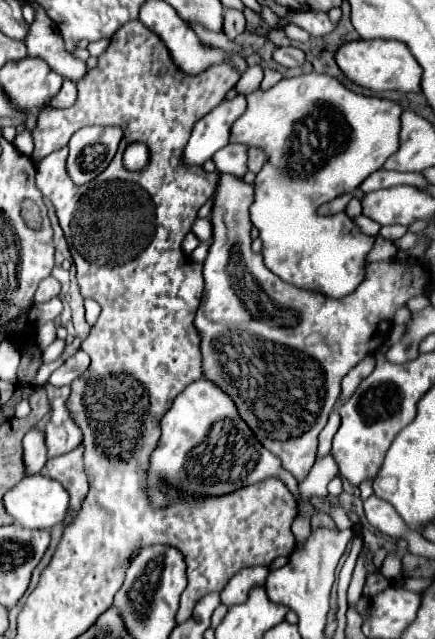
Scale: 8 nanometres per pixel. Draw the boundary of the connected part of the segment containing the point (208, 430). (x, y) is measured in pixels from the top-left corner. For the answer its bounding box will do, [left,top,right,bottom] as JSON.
[147,379,281,509]

